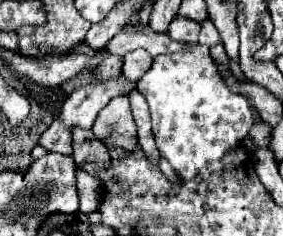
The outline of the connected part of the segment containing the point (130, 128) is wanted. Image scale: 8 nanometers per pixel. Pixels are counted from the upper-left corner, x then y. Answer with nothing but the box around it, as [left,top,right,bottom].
[93,97,137,147]

